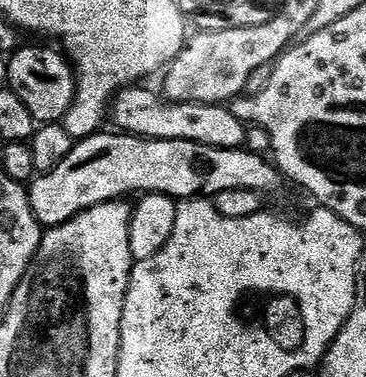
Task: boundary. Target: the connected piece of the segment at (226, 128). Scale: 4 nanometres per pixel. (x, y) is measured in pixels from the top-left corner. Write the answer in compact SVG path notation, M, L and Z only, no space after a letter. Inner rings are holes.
M131 87L122 90L112 102L112 121L113 128L126 135L133 135L143 139L153 139L156 141L191 141L200 143L208 147L217 149L241 149L246 143L247 122L241 121L233 108L223 105L192 105L189 103L167 103L161 96L158 97L146 87Z

